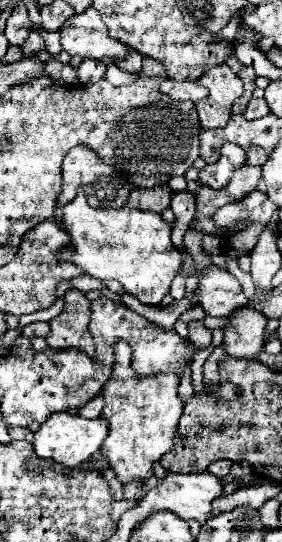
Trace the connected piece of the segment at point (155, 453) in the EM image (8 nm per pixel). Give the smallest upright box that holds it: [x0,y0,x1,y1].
[101,341,183,483]

